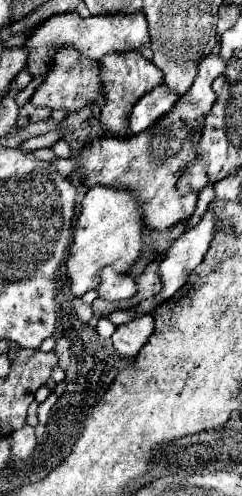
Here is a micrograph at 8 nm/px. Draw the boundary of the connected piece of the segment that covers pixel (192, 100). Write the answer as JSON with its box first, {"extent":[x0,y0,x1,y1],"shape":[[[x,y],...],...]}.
{"extent":[79,54,225,230],"shape":[[[209,54],[201,60],[197,76],[187,94],[179,96],[171,112],[161,116],[149,130],[137,134],[135,138],[117,138],[105,136],[87,146],[81,154],[79,174],[85,186],[113,186],[113,188],[131,188],[139,194],[143,206],[143,220],[147,226],[165,230],[181,220],[189,220],[195,212],[199,194],[183,194],[177,190],[177,180],[183,168],[195,158],[197,146],[201,140],[201,130],[205,126],[205,116],[209,106],[215,104],[215,92],[211,88],[213,78],[223,74],[225,60],[217,54]]]}

